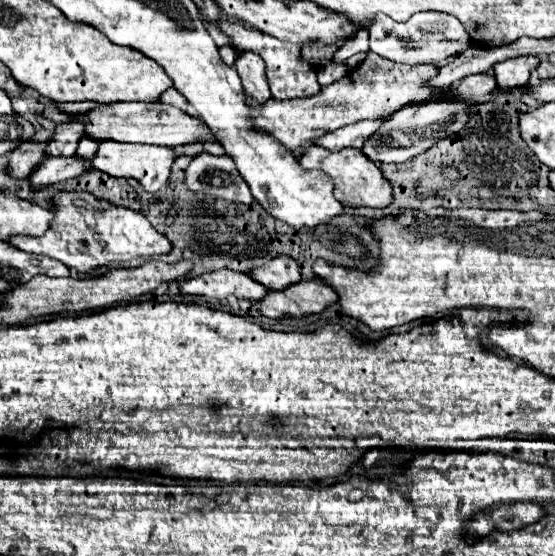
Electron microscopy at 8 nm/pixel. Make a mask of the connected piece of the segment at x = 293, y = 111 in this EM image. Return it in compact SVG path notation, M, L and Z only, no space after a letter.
M368 54L364 64L356 70L348 72L338 82L324 86L318 96L294 98L294 100L268 100L262 108L252 108L254 122L258 128L266 128L274 138L282 140L286 148L296 150L304 144L304 140L316 140L326 132L334 132L342 126L360 122L360 120L376 120L386 118L410 104L426 104L432 100L464 100L462 96L444 94L440 88L430 86L428 82L438 76L438 66L434 64L400 64L386 60L378 54Z

